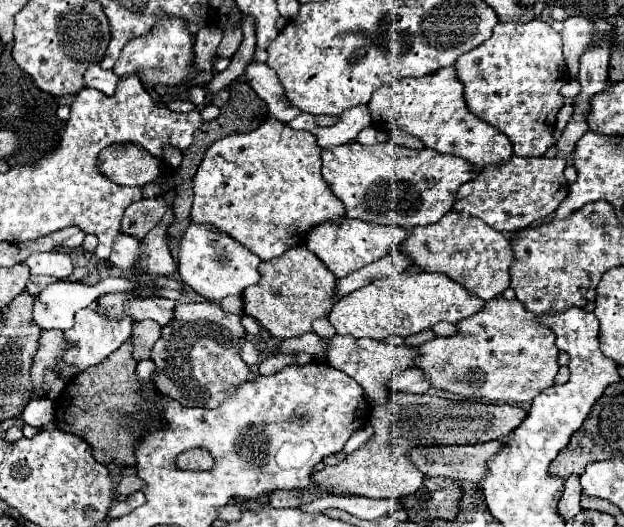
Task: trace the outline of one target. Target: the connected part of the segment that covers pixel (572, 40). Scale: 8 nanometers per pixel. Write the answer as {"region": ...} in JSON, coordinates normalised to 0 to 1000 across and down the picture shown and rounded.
{"region":[[[936,30],[907,34],[901,46],[904,46],[904,53],[901,53],[897,68],[901,68],[901,83],[904,83],[904,114],[907,114],[913,148],[923,148],[926,114],[936,102],[936,95],[955,80],[958,57],[955,57],[952,42]]]}

